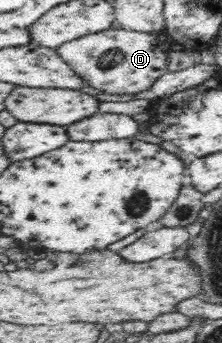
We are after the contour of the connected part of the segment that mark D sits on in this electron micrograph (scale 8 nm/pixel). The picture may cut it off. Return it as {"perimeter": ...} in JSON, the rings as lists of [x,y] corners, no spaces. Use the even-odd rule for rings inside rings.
{"perimeter":[[[110,28],[64,43],[56,51],[86,86],[106,95],[144,93],[169,72],[170,50],[164,50],[154,33]]]}

